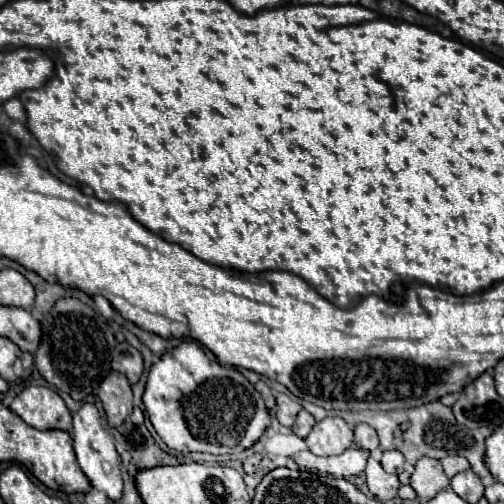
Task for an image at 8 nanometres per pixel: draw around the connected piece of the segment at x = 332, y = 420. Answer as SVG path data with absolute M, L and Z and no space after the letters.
M329 416L317 422L305 438L315 456L337 456L353 446L353 428L339 416Z

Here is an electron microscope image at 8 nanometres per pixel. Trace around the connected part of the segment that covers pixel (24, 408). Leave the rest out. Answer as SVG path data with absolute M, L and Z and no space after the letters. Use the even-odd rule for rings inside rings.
M27 386L21 394L17 394L11 410L37 430L61 428L73 432L71 414L63 398L47 386Z

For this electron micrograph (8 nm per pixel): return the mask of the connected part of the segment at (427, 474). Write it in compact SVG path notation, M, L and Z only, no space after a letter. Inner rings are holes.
M421 458L415 464L415 472L411 476L411 486L421 500L431 500L437 492L449 488L451 478L447 478L443 466L435 458Z

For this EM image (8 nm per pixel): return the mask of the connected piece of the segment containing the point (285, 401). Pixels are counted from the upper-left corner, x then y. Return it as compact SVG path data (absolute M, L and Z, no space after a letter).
M277 394L277 420L283 426L293 426L299 410L301 410L299 402L291 400L287 394Z

